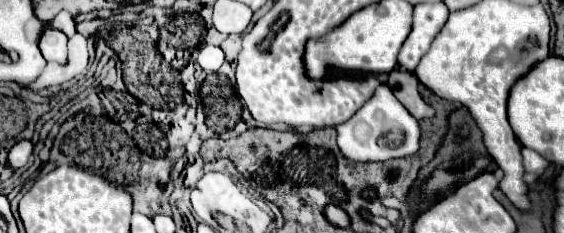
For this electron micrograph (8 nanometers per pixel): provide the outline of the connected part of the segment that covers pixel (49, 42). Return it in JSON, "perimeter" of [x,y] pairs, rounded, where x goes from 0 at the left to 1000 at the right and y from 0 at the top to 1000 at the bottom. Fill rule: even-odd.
{"perimeter":[[[80,120],[69,163],[69,215],[80,258],[119,266],[119,155],[98,120]]]}

